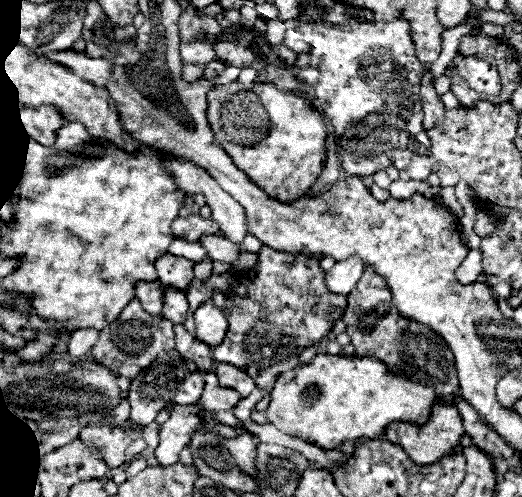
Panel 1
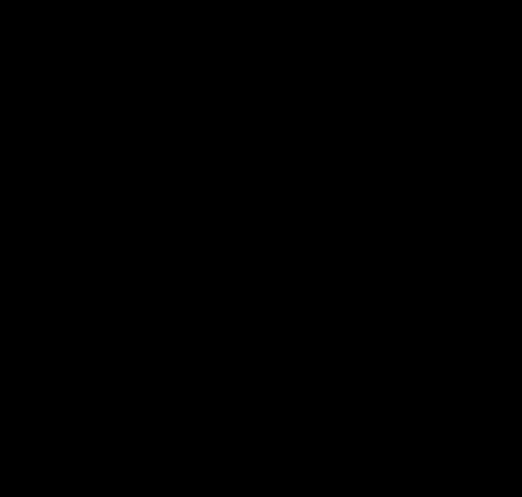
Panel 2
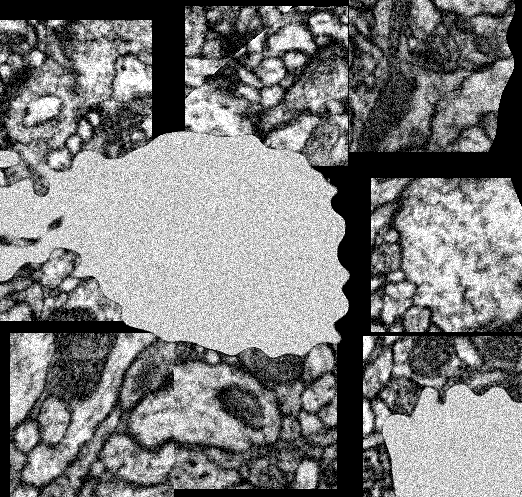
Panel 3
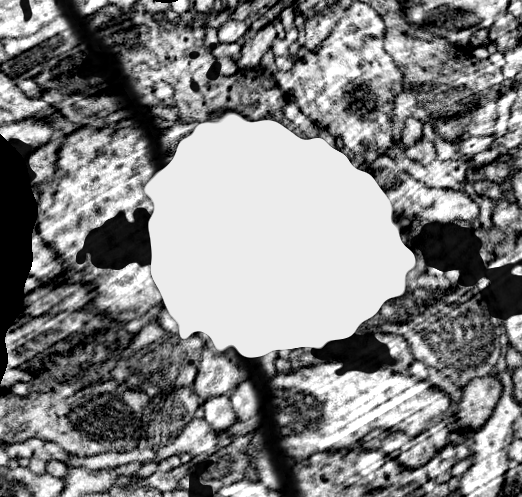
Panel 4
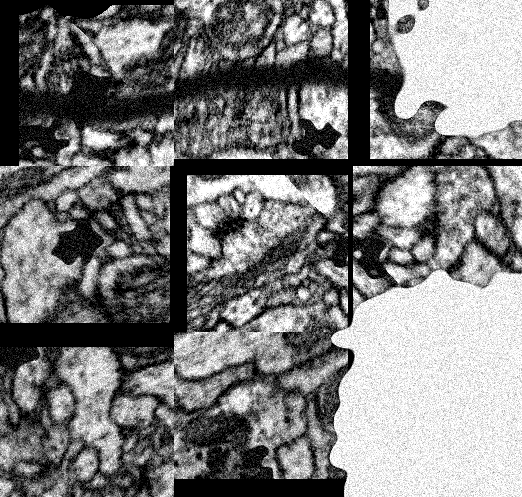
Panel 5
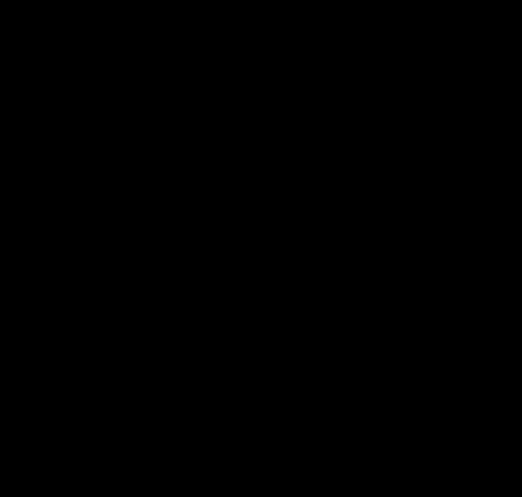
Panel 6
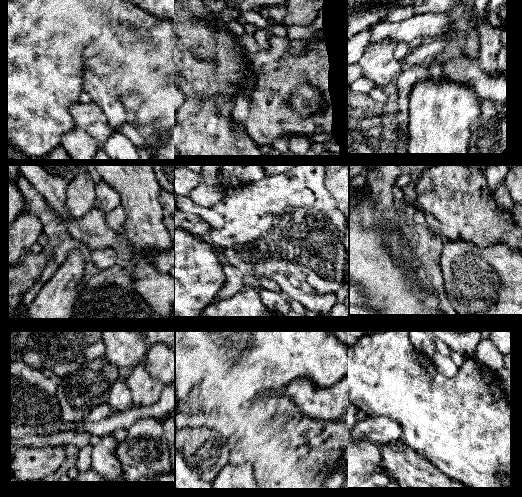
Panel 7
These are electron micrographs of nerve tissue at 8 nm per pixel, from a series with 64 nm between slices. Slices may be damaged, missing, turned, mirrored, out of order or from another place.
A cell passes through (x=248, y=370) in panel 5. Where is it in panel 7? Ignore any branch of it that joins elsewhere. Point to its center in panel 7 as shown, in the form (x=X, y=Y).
(x=329, y=404)

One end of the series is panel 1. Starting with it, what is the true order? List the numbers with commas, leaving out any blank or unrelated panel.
1, 3, 7, 4, 5

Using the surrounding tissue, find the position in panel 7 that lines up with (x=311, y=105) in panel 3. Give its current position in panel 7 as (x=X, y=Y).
(x=479, y=230)

